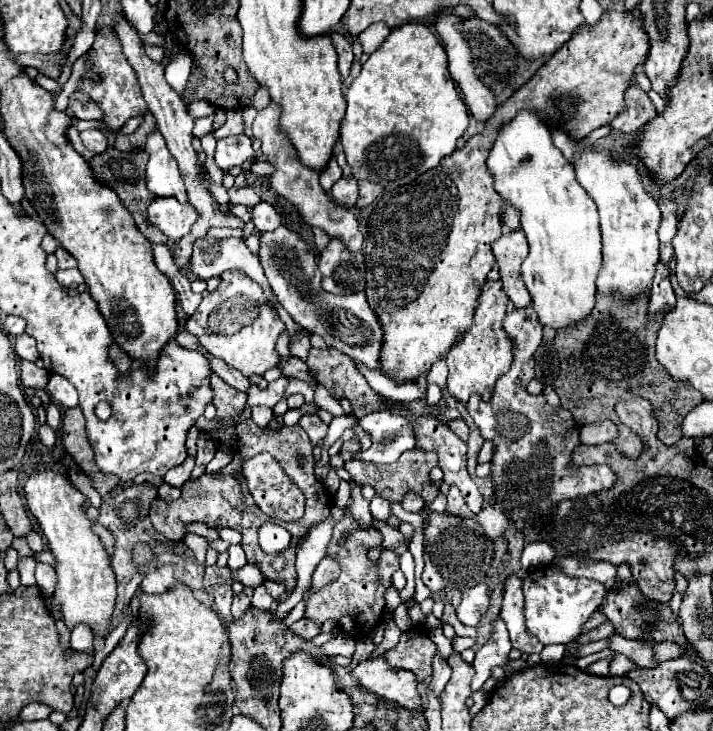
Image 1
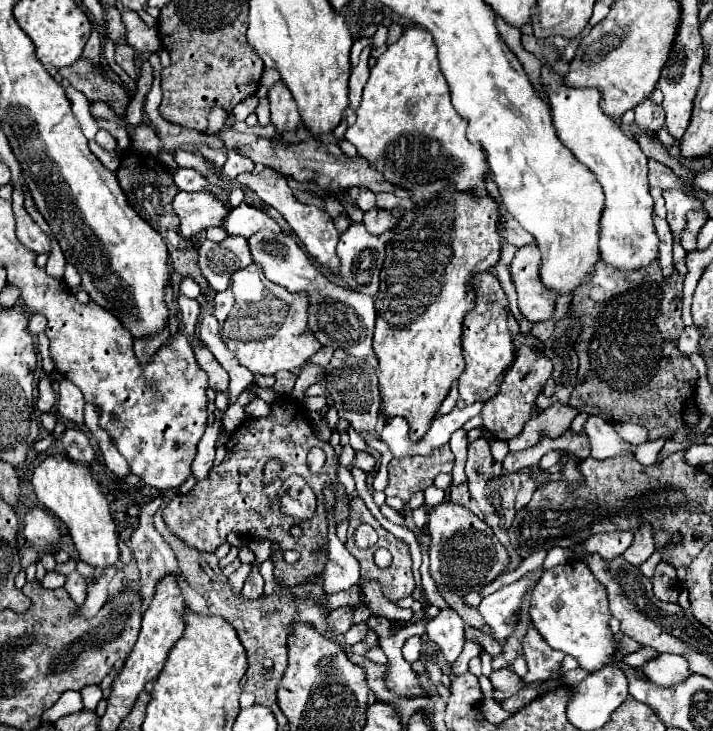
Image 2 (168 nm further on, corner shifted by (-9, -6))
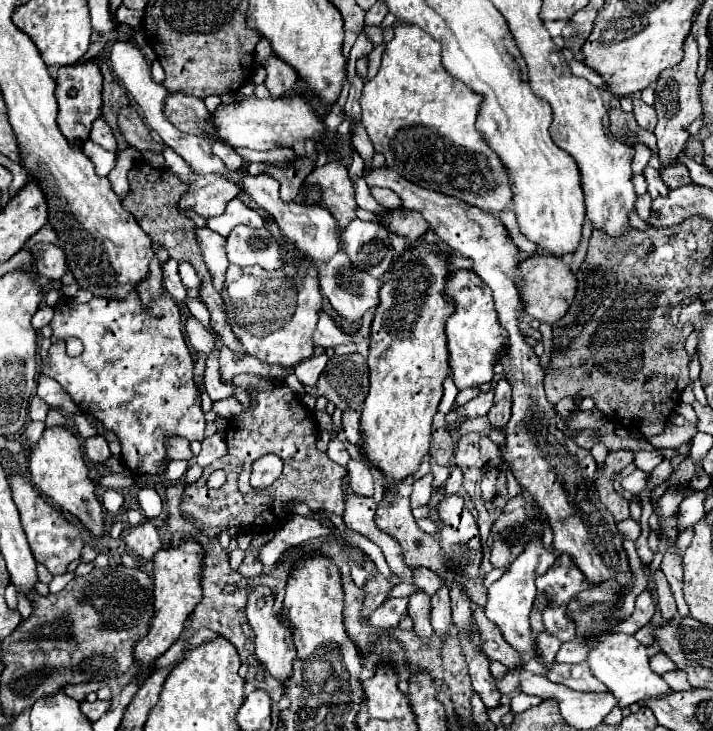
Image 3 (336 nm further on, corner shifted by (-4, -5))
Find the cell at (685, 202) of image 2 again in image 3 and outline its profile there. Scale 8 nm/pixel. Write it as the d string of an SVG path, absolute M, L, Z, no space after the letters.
M652 157L650 159L650 165L646 167L646 171L644 171L644 177L646 177L646 183L648 183L648 193L650 193L650 197L652 199L658 199L658 195L660 197L666 197L666 193L670 191L668 187L666 187L666 183L662 181L662 177L658 175L658 159L656 157Z

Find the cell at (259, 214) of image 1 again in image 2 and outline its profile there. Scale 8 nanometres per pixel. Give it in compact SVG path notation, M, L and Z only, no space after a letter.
M241 202L237 208L233 208L233 212L227 216L223 230L227 232L227 236L245 236L249 238L251 234L255 234L257 230L269 228L273 232L279 230L279 224L267 216L263 210L247 206L245 202Z

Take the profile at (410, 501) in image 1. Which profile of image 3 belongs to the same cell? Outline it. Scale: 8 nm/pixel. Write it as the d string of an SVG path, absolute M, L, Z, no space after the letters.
M432 473L424 475L422 479L418 479L418 481L412 485L410 505L412 505L412 507L426 505L426 503L430 501L430 495L432 495Z

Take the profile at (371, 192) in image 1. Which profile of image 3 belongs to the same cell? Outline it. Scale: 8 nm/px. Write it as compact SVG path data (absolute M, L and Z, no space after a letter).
M374 187L372 189L372 197L386 209L394 209L394 207L400 207L400 197L392 191L392 189L378 189Z

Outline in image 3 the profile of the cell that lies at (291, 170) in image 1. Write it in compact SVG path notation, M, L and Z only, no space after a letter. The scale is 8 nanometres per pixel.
M274 55L268 59L266 73L268 75L266 75L264 85L268 87L268 91L274 99L284 97L288 91L292 91L296 87L298 77L296 77L294 69L290 65L286 65L284 61L278 61L278 57L274 57Z

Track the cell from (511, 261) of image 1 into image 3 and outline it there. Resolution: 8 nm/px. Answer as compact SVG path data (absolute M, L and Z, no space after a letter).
M530 255L518 263L518 285L522 285L524 313L538 319L540 323L558 321L576 293L576 279L570 273L568 259L558 259L550 255Z

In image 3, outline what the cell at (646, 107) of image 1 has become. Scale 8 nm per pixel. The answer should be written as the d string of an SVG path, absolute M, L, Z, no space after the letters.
M634 99L634 117L636 117L636 121L638 121L638 125L642 129L654 131L654 127L656 127L656 111L654 111L654 107L646 105L642 99Z

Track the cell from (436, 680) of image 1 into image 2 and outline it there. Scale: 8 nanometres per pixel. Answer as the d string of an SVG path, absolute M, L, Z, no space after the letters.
M443 608L437 618L427 624L427 634L441 646L447 662L453 664L465 644L465 622L453 608Z

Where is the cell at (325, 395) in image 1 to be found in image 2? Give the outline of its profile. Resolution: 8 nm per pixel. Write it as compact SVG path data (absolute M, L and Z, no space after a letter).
M225 238L221 242L205 240L199 246L199 268L215 292L229 288L233 272L249 264L251 250L245 238Z

